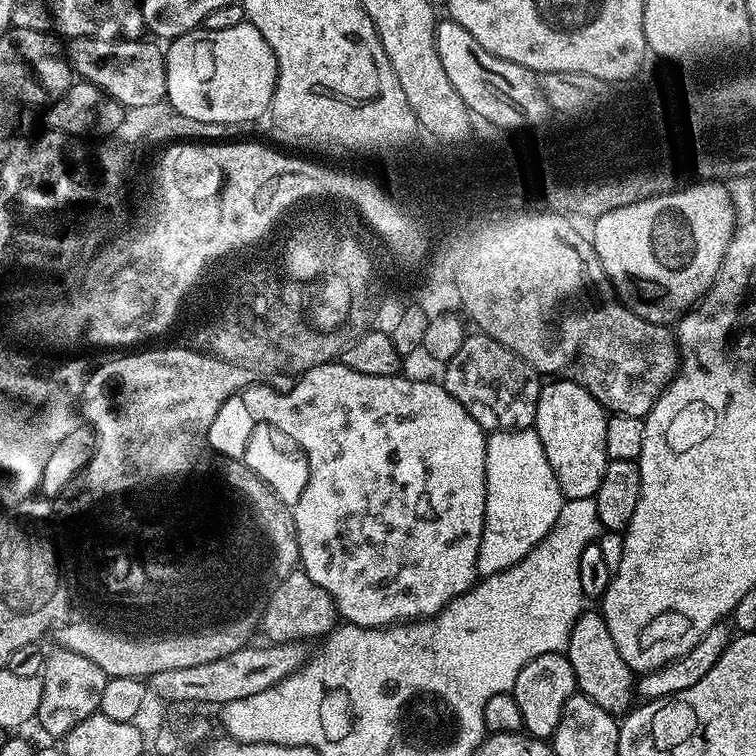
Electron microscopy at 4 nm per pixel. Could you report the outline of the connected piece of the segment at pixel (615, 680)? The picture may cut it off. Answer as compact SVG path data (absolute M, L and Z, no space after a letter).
M599 611L581 612L572 627L566 655L570 666L574 666L576 686L581 693L587 695L603 710L613 714L629 711L633 703L631 700L634 700L634 673L626 658L618 654L618 646L614 646L614 637L610 635L610 626L606 626Z

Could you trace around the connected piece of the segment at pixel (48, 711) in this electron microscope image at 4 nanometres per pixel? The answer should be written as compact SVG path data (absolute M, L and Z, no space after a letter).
M57 647L55 651L49 651L44 661L42 702L38 702L35 723L40 724L46 735L63 738L80 722L86 722L86 718L99 713L102 690L106 690L106 682L110 678L102 666L90 662L90 658L82 654L74 654L62 647Z

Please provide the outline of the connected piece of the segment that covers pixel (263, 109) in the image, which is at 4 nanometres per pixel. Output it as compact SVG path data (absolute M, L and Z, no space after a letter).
M245 22L238 26L230 26L230 30L206 30L203 26L196 28L192 32L182 34L167 45L164 61L166 62L166 101L178 114L194 118L195 121L208 123L253 123L258 121L259 116L267 117L269 115L272 95L276 89L276 55L270 50L266 38L262 38L262 34L253 24Z

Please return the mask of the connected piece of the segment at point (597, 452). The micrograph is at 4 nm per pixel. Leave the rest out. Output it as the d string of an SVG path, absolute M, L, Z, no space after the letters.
M552 378L540 389L534 431L546 450L546 462L558 478L565 500L593 498L602 486L609 458L606 454L606 422L609 413L588 391L573 380Z

